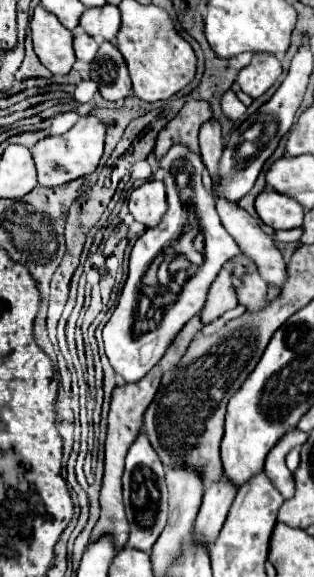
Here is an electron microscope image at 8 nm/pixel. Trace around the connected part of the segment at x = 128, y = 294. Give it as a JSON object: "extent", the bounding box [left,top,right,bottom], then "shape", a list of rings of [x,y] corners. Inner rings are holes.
{"extent":[104,145,240,383],"shape":[[[172,145],[170,151],[160,159],[160,165],[162,165],[162,169],[166,173],[164,183],[166,183],[166,193],[168,193],[168,211],[164,213],[162,221],[156,227],[146,229],[146,233],[142,237],[138,237],[138,241],[134,243],[132,255],[130,255],[130,273],[128,273],[128,279],[126,279],[126,287],[122,289],[120,303],[118,303],[116,311],[112,313],[110,321],[104,327],[104,349],[106,349],[106,357],[108,357],[110,365],[112,365],[112,369],[124,379],[124,383],[138,383],[164,357],[164,353],[174,343],[174,339],[180,333],[180,329],[194,315],[198,315],[200,309],[204,307],[206,293],[208,293],[214,277],[222,269],[222,265],[240,253],[238,243],[234,241],[234,237],[220,223],[220,217],[218,217],[216,207],[214,207],[214,197],[202,187],[200,175],[202,175],[204,163],[202,163],[200,155],[188,151],[188,147],[184,147],[184,145]],[[176,159],[184,159],[184,165],[182,167],[176,167],[174,165]],[[180,173],[184,173],[186,179],[188,179],[188,183],[192,185],[192,197],[188,201],[182,201],[180,199],[180,191],[178,191],[178,183],[176,183],[176,179],[178,179]],[[186,205],[200,205],[200,227],[202,227],[204,237],[210,237],[210,249],[206,249],[204,263],[200,265],[200,269],[196,271],[196,275],[186,281],[186,285],[182,287],[180,295],[176,297],[176,301],[172,305],[168,305],[164,309],[162,317],[160,319],[142,317],[144,313],[138,313],[140,281],[142,281],[144,273],[148,271],[150,263],[154,261],[154,257],[158,255],[158,247],[168,247],[168,245],[172,245],[172,241],[181,236],[186,223],[188,223],[188,211],[184,209]],[[144,237],[146,237],[146,245],[144,245]]]}

